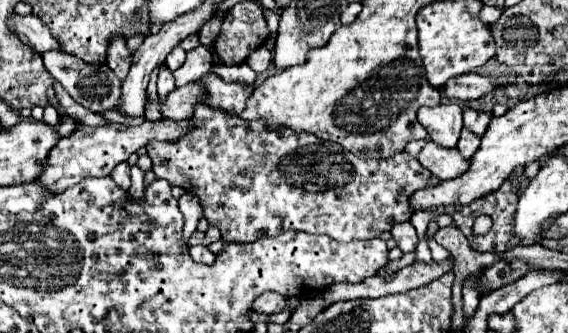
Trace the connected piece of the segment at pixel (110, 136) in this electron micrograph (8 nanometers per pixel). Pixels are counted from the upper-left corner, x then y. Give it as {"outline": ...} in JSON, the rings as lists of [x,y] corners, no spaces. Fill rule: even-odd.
{"outline":[[[157,120],[157,122],[143,122],[141,126],[125,126],[125,124],[105,124],[105,126],[97,126],[97,128],[77,128],[71,136],[61,138],[59,144],[49,152],[49,162],[43,168],[39,182],[49,188],[51,192],[63,192],[79,182],[83,182],[85,178],[93,178],[93,176],[109,176],[111,170],[119,164],[125,162],[133,152],[137,152],[139,148],[147,146],[151,140],[177,140],[179,136],[183,136],[183,132],[187,132],[191,124],[187,120],[181,122],[173,122],[173,120]]]}

